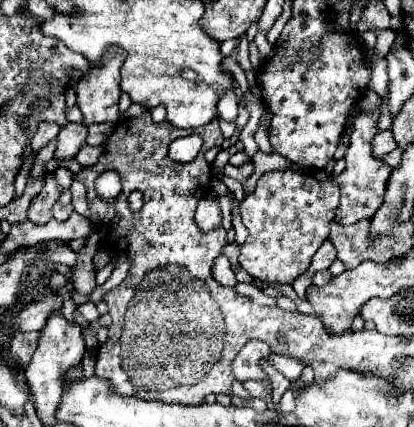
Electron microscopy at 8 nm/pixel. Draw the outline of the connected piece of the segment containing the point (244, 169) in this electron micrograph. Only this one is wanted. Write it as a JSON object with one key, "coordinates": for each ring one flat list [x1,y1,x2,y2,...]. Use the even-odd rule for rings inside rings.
{"coordinates":[[245,162,243,166,239,166,239,168,235,168,235,166,225,166,225,174,229,176,229,178,235,178,235,180,239,180,239,182,245,182,251,174,253,174,253,170,255,170,255,166,253,166,253,162]]}

